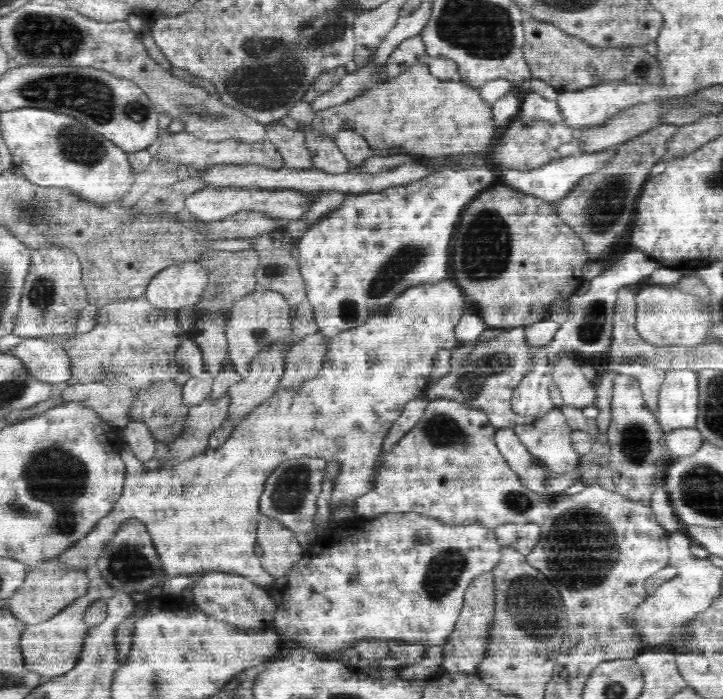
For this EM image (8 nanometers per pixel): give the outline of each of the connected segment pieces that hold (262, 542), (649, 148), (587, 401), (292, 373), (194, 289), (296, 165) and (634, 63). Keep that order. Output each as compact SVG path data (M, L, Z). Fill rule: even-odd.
M262 516L258 523L257 543L262 548L261 565L274 578L284 576L306 549L298 544L295 533Z
M658 124L630 140L616 145L614 154L607 156L604 166L592 174L584 174L568 194L552 201L554 212L570 226L584 242L588 258L600 258L608 254L616 242L630 230L637 211L643 186L650 178L652 167L661 159L667 159L666 140L674 134L674 125Z
M568 353L556 354L551 363L552 383L558 387L565 405L574 408L588 408L596 400L596 387L593 381L588 381L576 363L573 356Z
M321 330L298 340L287 354L286 370L279 387L290 388L320 374L329 340L329 336Z
M182 263L181 265L168 267L152 278L145 296L158 310L175 312L178 308L194 305L196 296L201 292L205 283L205 274L196 263Z
M282 124L266 126L266 138L272 141L279 149L280 154L285 160L285 166L294 170L312 170L315 168L312 152L307 145L305 133L294 132Z
M530 19L523 21L525 43L523 55L532 78L544 80L557 92L582 90L599 84L638 84L663 87L664 73L656 56L640 46L594 46L578 36L572 36L550 23Z

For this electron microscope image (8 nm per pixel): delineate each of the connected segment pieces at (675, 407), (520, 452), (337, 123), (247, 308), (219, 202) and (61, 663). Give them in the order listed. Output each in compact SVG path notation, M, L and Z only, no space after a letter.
M666 371L659 394L657 422L664 433L696 426L698 379L694 371Z
M498 429L495 432L495 442L499 452L502 454L502 457L506 460L506 463L509 464L510 469L520 478L522 481L522 485L524 488L536 493L540 499L547 502L547 504L554 502L556 498L560 498L563 496L563 492L550 492L548 490L548 486L550 486L550 482L548 482L548 478L550 476L554 476L554 471L550 471L546 464L544 464L542 459L538 459L538 457L534 457L532 453L528 451L528 448L520 441L520 437L514 432L514 429Z
M418 65L396 78L367 90L349 102L321 109L309 128L314 137L323 140L334 139L344 129L362 135L372 148L401 148L417 156L434 157L448 154L469 154L480 152L496 132L492 108L480 94L480 87L469 84L463 78L438 78L429 71L429 65Z
M260 285L231 310L232 318L226 331L229 342L229 358L242 376L248 372L248 364L252 362L252 358L257 352L260 352L260 349L266 348L272 340L276 340L280 336L293 334L290 311L290 304L283 294Z
M224 186L204 188L186 197L187 210L198 220L206 223L217 223L239 212L252 211L266 215L277 221L298 220L308 208L308 199L291 189L262 189L256 186Z
M90 565L85 570L88 573L88 578L90 578L90 584L84 596L73 600L72 604L60 609L60 612L48 617L48 620L28 625L20 636L18 642L24 653L27 668L40 673L46 680L60 676L61 673L68 672L76 666L82 650L82 640L89 628L84 622L88 604L96 598L109 599L115 594L113 588L110 588L110 585L100 576L100 572L97 572L97 570L98 567L95 565Z

